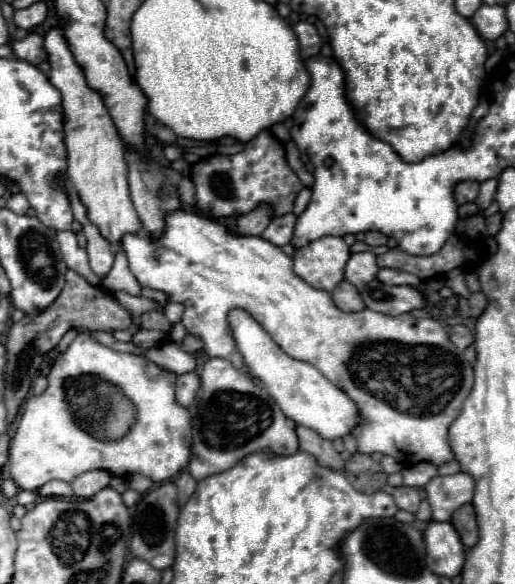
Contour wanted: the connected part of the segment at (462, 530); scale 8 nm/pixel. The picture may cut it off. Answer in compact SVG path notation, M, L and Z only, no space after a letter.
M467 503L459 511L455 511L453 517L451 517L451 523L459 531L461 541L463 541L463 545L467 549L471 549L471 547L477 545L477 541L479 541L479 529L477 529L477 519L475 519L475 511L473 511L471 503Z

